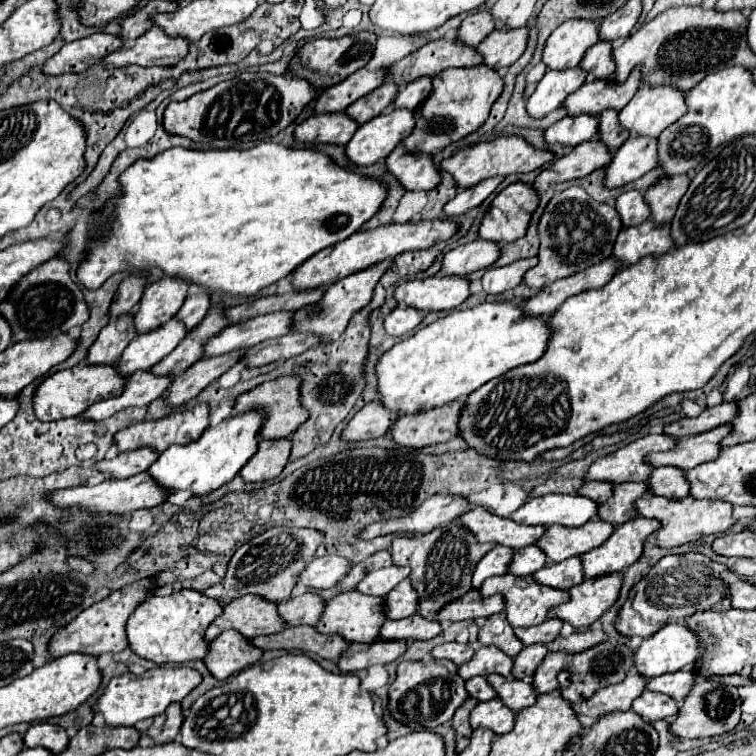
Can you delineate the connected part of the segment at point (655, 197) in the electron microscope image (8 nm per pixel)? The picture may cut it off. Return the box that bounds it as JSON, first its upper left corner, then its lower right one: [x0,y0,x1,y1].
[645,176,689,224]

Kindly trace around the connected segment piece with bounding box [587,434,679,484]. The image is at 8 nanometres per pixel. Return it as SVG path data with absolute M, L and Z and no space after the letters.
M649 434L645 438L639 438L625 448L599 458L587 472L587 480L607 480L613 484L619 482L647 482L649 474L653 472L653 466L645 460L651 452L665 452L671 450L679 440L669 438L669 434Z

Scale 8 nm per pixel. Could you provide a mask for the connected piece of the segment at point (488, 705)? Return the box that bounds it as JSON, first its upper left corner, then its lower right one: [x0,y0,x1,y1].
[471,698,517,734]

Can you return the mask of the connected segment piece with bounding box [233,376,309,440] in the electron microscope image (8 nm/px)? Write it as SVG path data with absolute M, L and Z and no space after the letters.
M285 376L271 382L265 382L245 394L241 394L233 406L233 414L241 414L243 410L265 410L265 426L261 426L261 438L263 440L277 440L277 438L289 438L305 420L307 410L299 404L299 378L297 376Z

